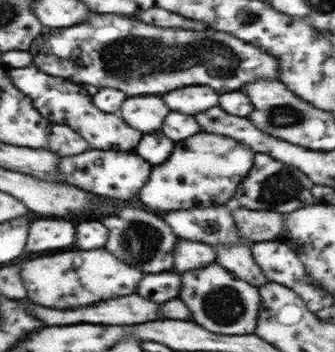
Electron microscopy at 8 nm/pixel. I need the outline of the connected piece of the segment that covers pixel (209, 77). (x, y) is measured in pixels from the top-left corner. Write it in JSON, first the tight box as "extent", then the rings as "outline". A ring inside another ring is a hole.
{"extent":[31,16,276,96],"outline":[[[98,16],[86,20],[82,24],[72,28],[45,27],[43,34],[36,40],[31,48],[36,66],[51,73],[52,76],[64,76],[72,78],[78,85],[92,84],[98,88],[116,88],[122,92],[128,92],[128,96],[136,94],[164,94],[174,88],[182,86],[210,86],[220,94],[234,92],[242,88],[244,84],[258,80],[258,78],[276,78],[276,58],[262,52],[256,44],[246,44],[246,40],[232,36],[228,32],[216,32],[216,30],[174,30],[174,28],[156,28],[148,26],[130,18],[122,16]]]}

